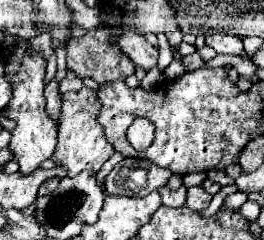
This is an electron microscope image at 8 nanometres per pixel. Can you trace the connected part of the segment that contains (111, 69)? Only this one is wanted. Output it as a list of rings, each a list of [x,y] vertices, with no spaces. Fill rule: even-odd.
[[[102,26],[100,30],[92,30],[82,38],[72,38],[68,42],[68,50],[66,50],[66,62],[68,62],[68,70],[72,70],[78,78],[92,78],[98,84],[108,84],[108,82],[116,82],[116,80],[126,80],[130,74],[134,74],[134,64],[132,60],[118,48],[116,42],[110,42],[110,28]]]

